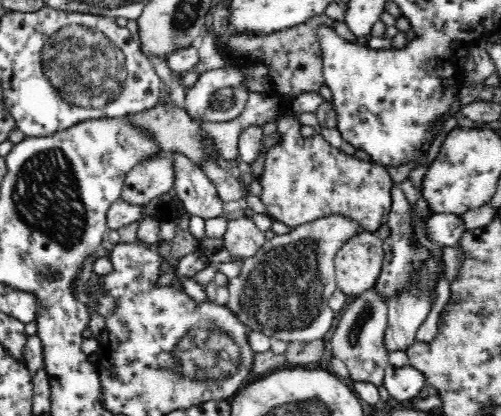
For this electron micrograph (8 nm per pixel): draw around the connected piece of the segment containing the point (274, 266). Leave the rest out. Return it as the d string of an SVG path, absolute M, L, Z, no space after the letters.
M333 214L315 221L294 227L289 233L275 234L266 240L264 247L251 259L241 261L241 275L228 281L229 299L227 308L237 315L237 318L253 331L260 331L265 335L276 337L281 341L315 341L333 327L336 314L329 308L327 301L336 291L336 275L333 272L333 262L345 243L357 235L365 232L361 224L352 217Z

